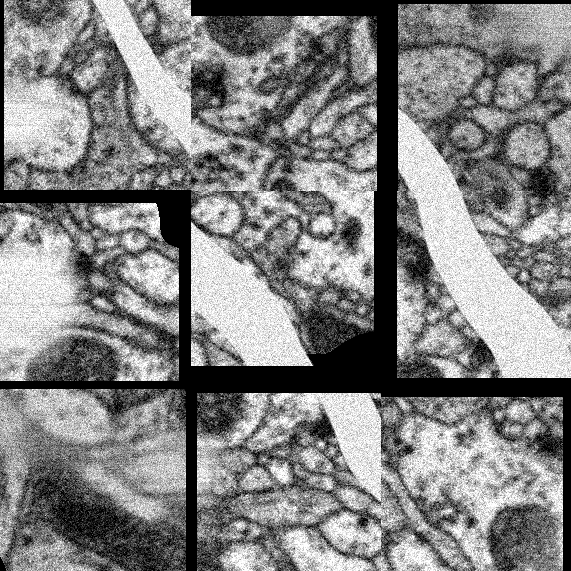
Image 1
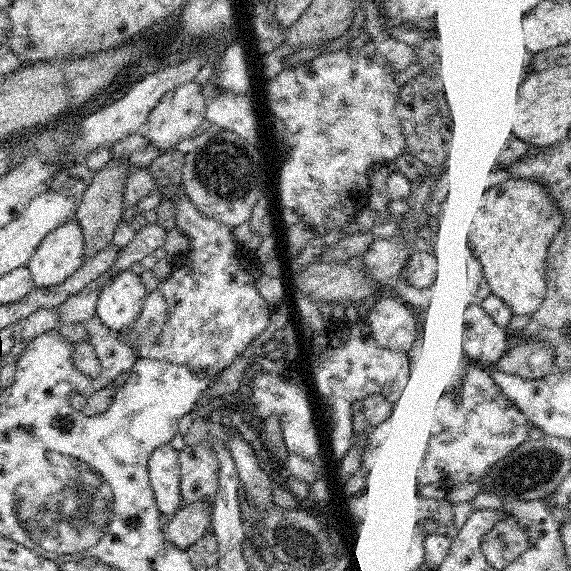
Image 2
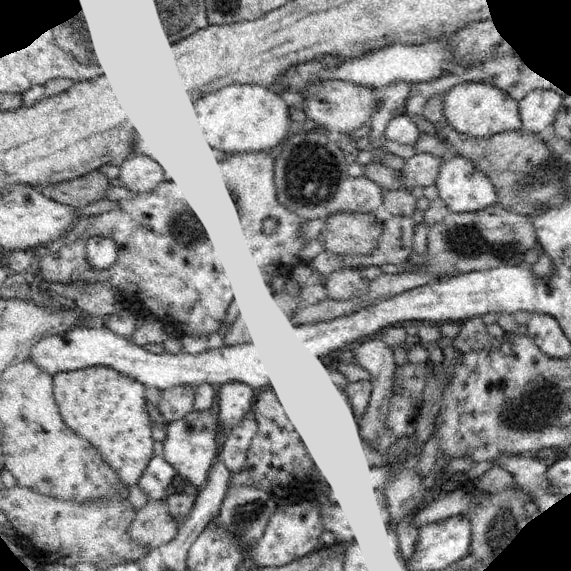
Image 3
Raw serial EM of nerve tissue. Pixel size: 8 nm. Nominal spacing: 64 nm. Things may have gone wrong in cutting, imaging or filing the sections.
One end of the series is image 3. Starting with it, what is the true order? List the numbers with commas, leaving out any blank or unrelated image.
3, 2, 1

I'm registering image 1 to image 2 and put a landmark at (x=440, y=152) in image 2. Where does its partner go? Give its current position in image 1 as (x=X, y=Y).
(x=116, y=165)

